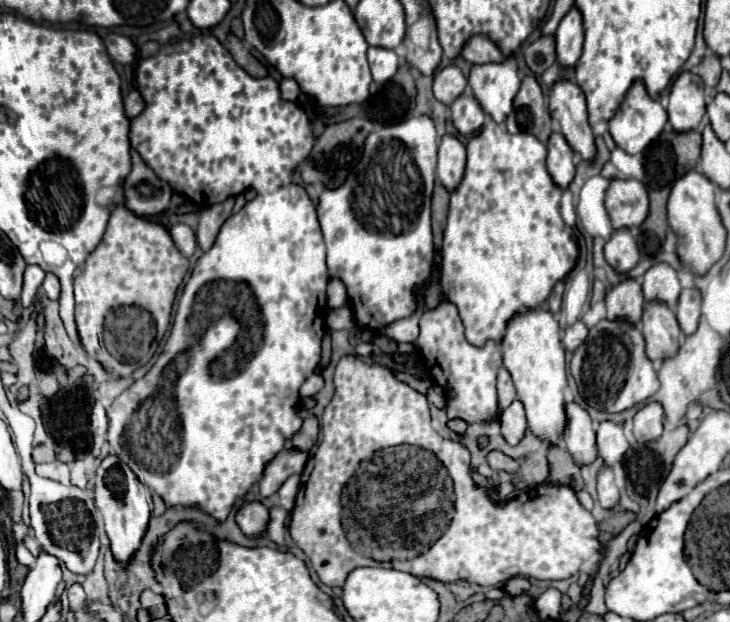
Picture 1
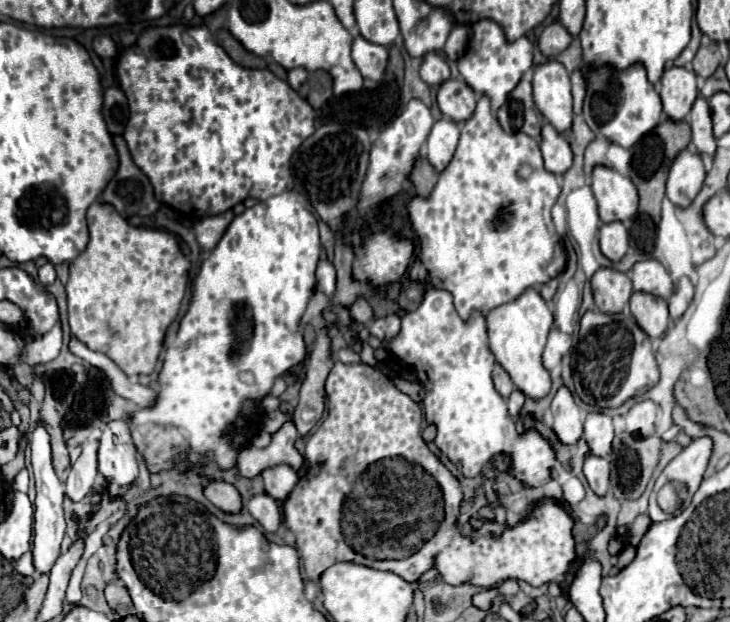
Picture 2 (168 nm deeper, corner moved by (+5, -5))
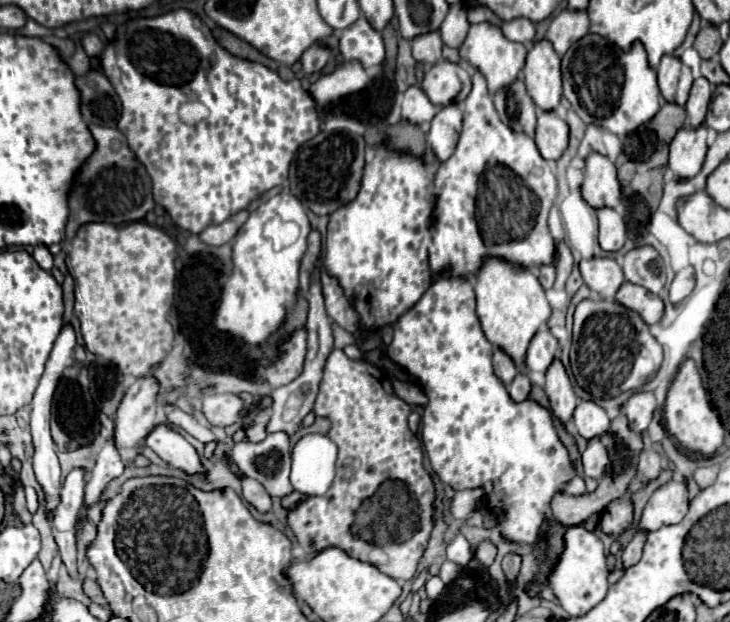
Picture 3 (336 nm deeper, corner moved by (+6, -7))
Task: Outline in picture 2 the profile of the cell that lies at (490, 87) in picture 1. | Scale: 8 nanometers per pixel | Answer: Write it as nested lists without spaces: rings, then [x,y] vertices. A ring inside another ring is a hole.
[[[479,20],[471,26],[473,36],[469,40],[469,46],[465,54],[457,60],[459,72],[463,80],[479,94],[487,94],[491,98],[491,108],[497,110],[505,100],[507,94],[517,86],[523,72],[527,72],[533,66],[533,44],[527,36],[521,36],[515,42],[509,42],[505,38],[503,28],[493,20]]]

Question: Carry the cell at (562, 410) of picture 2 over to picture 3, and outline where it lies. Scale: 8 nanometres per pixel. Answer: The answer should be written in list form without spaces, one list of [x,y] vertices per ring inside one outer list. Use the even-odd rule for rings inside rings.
[[[554,360],[546,372],[546,386],[544,386],[548,400],[550,400],[550,410],[552,414],[566,426],[572,420],[574,408],[578,404],[578,398],[572,390],[570,378],[562,366],[560,360]]]

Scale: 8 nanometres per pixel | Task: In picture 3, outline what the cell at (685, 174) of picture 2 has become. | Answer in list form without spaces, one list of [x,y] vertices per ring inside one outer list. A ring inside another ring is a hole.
[[[682,128],[672,144],[670,144],[670,160],[668,168],[674,180],[688,180],[696,176],[704,164],[708,146],[706,146],[706,130],[700,128]]]

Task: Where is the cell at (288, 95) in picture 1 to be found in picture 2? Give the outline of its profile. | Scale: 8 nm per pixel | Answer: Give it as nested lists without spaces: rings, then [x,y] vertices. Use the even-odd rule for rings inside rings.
[[[293,68],[293,70],[289,70],[289,78],[287,78],[287,82],[289,82],[291,88],[297,90],[297,88],[307,80],[307,76],[309,76],[309,72],[307,72],[305,68]]]

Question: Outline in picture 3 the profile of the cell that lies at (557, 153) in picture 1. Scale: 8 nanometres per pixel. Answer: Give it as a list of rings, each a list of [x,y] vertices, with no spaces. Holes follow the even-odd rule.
[[[540,112],[536,146],[544,160],[558,160],[568,148],[568,124],[556,112]]]

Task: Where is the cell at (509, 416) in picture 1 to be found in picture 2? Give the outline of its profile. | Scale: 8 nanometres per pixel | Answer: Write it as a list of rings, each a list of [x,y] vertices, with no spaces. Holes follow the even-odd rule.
[[[513,390],[513,392],[511,392],[511,396],[507,398],[507,404],[509,404],[509,414],[511,414],[513,418],[517,418],[517,416],[519,416],[519,410],[521,410],[523,402],[525,402],[525,394],[523,394],[521,390]]]

